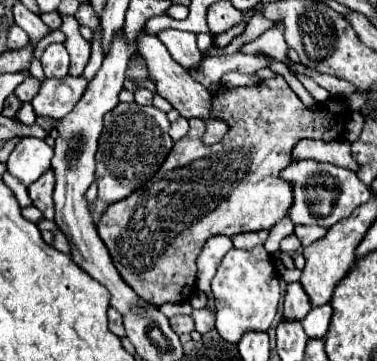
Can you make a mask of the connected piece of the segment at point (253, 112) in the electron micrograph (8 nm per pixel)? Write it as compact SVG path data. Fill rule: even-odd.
M275 74L273 78L263 80L257 86L227 88L225 94L213 96L213 116L225 120L225 124L229 126L223 140L213 146L205 146L201 142L201 136L205 134L205 122L191 118L191 130L185 138L175 142L169 158L153 176L153 180L141 190L133 192L129 198L107 206L107 210L103 212L97 224L97 232L109 248L113 264L119 270L121 278L143 300L155 306L167 302L187 302L197 290L197 256L211 236L235 236L241 232L271 230L287 216L289 206L293 204L293 184L285 182L279 174L281 170L285 170L285 166L293 164L293 146L297 146L299 140L337 140L345 134L347 118L333 118L341 104L343 102L329 98L323 106L309 108L291 90L281 74Z

